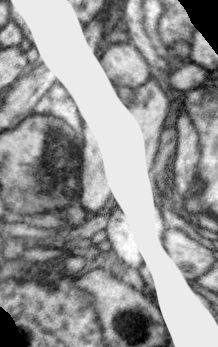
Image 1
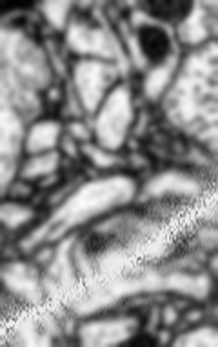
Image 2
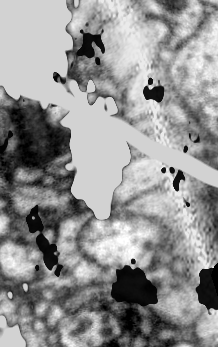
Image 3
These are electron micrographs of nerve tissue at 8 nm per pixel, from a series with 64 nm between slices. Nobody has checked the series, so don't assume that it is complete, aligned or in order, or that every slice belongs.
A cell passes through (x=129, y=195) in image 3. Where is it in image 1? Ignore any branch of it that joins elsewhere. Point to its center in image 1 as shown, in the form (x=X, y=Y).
(x=98, y=175)

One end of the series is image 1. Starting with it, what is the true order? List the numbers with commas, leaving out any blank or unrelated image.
1, 2, 3

